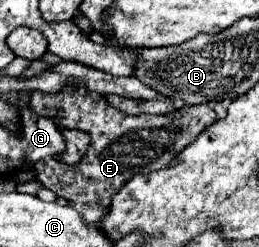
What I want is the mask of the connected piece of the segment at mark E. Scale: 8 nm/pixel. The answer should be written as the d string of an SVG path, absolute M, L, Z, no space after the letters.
M67 85L61 93L41 93L35 91L31 95L31 105L37 113L43 113L47 107L57 107L61 115L61 125L65 129L81 129L91 135L91 147L79 165L67 165L61 161L41 161L35 165L37 179L45 185L45 189L55 191L59 197L69 199L69 203L85 213L87 221L93 225L101 223L105 215L109 215L111 197L137 173L151 173L169 165L185 145L191 145L209 125L217 121L211 105L185 105L165 115L137 115L129 117L117 113L107 99L99 93L87 91L85 87Z

